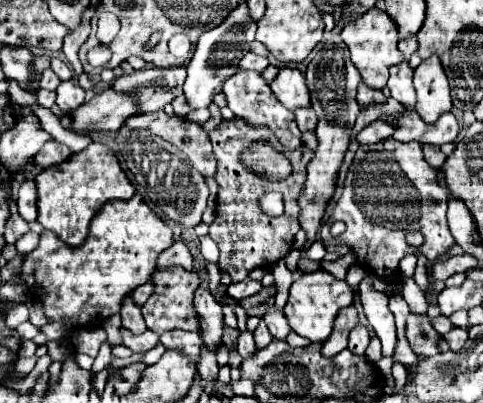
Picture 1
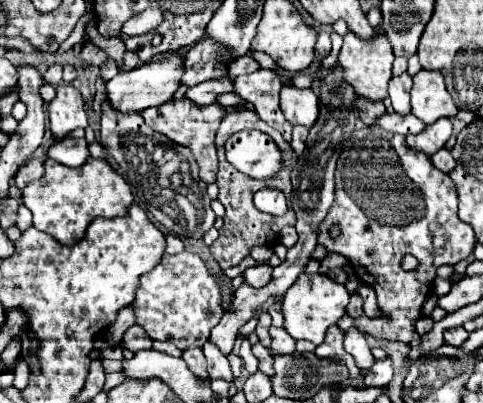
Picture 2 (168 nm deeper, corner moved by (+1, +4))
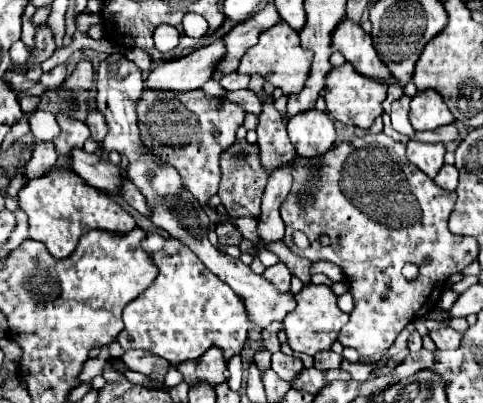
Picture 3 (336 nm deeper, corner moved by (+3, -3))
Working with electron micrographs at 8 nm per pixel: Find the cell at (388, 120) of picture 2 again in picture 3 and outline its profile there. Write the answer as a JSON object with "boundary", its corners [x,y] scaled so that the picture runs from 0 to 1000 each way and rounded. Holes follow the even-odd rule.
{"boundary":[[[942,308],[905,318],[901,328],[859,328],[859,347],[867,352],[913,352],[913,357],[930,357],[950,347],[950,323]]]}

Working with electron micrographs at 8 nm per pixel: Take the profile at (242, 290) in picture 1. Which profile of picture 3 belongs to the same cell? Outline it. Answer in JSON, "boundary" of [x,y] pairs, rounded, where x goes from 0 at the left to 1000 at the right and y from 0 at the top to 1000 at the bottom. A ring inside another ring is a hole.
{"boundary":[[[573,650],[569,660],[557,660],[542,682],[553,685],[553,695],[561,695],[578,715],[578,725],[598,725],[607,680],[586,650]]]}

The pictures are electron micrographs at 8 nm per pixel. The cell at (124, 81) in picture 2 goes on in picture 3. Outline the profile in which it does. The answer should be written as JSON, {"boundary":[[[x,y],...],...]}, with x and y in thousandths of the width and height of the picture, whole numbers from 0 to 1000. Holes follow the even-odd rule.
{"boundary":[[[458,94],[433,114],[408,119],[395,134],[329,159],[304,194],[304,218],[362,218],[362,228],[391,228],[416,218],[466,144],[470,124]]]}

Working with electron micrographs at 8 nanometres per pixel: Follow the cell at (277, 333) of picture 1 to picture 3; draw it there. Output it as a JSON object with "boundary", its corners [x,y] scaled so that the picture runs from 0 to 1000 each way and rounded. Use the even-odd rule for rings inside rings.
{"boundary":[[[569,873],[561,888],[561,913],[573,923],[573,933],[590,948],[607,948],[607,938],[627,918],[627,903],[619,888],[590,883],[586,873]]]}

